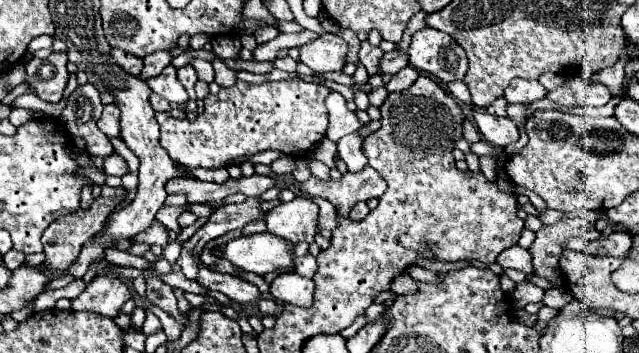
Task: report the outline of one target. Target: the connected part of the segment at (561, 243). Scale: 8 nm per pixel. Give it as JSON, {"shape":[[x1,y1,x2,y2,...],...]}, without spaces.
{"shape":[[580,217,574,219,562,219,554,225,544,225,540,231,536,231,536,239,532,247,528,249,532,255,534,275,544,277,554,287,564,285,564,273,560,269,560,257,566,249,566,241,570,237,584,237,584,239,598,239,600,233,596,227]]}

